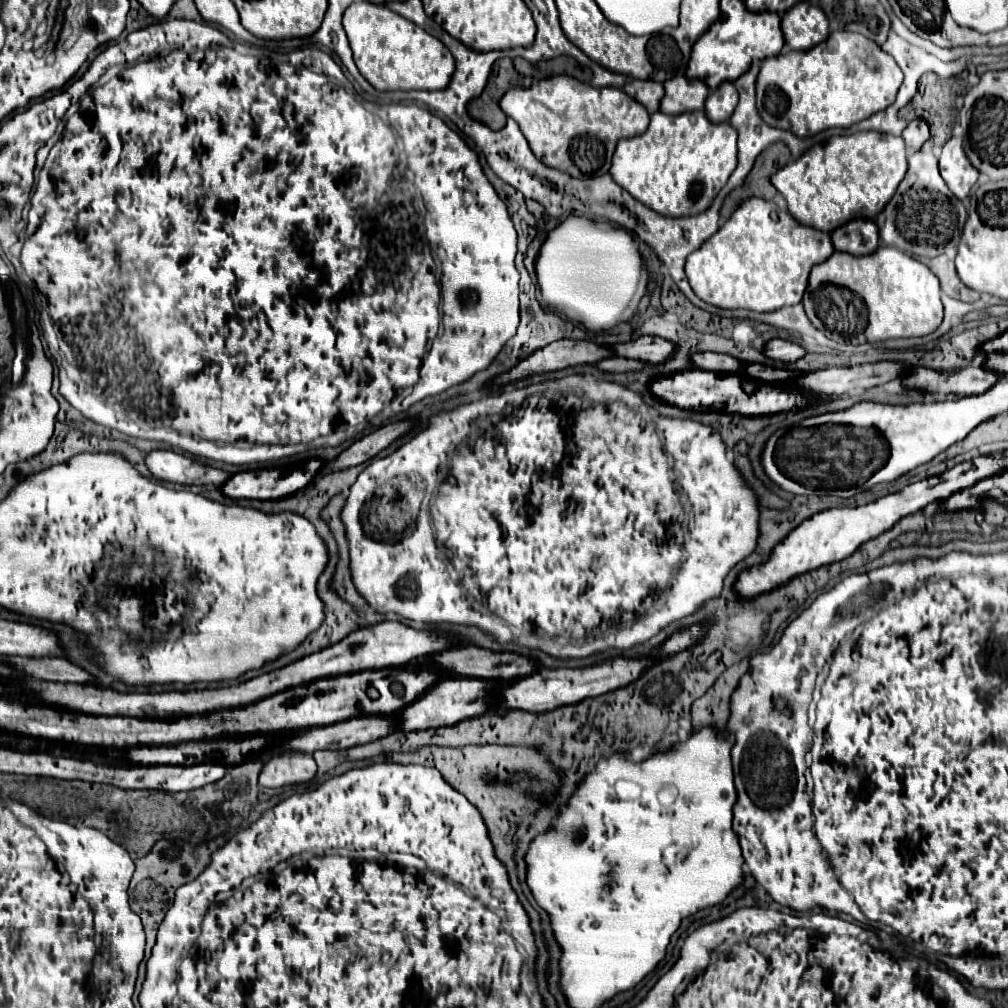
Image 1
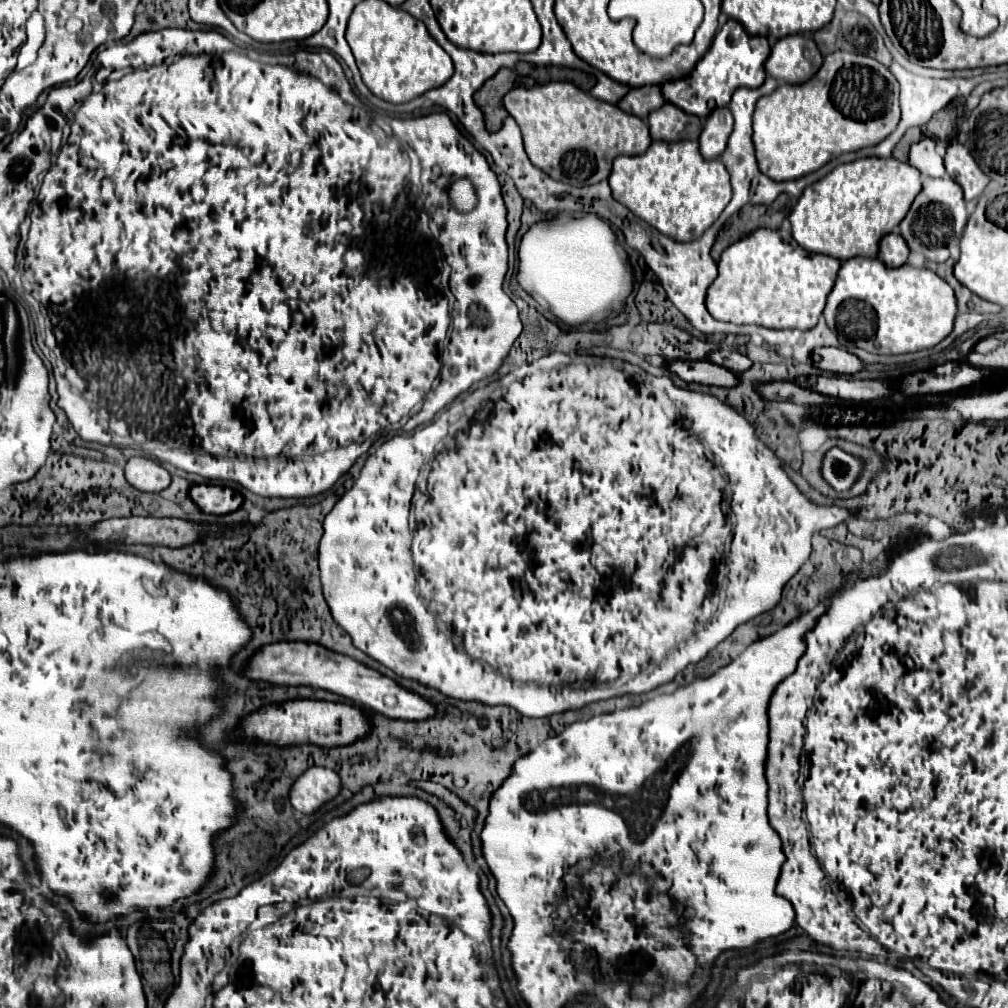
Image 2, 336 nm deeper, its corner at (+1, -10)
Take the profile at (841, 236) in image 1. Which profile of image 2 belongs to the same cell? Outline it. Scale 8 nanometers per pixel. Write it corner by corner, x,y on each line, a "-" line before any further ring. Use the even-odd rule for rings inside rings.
892,232
892,234
882,238
878,258
886,266
894,266
894,268
902,266
908,260
908,254
910,254
910,248
908,248
906,240
902,240
902,236
898,232

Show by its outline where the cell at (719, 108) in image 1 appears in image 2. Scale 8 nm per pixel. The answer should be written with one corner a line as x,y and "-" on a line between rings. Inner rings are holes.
716,108
704,122
704,130
700,134
700,154
706,160
720,158
726,150
728,136
732,134
734,118
728,108

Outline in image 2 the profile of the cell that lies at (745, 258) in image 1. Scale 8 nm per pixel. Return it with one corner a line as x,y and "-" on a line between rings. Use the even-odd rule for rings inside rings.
760,228
722,252
718,278
708,288
706,308
720,322
810,330
822,316
840,266
842,262
832,256
810,254
798,248
788,232

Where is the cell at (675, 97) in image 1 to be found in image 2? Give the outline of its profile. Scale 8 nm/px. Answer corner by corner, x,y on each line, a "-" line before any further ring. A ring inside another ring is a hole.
668,102
648,116
648,126
652,140
664,142
698,140
702,132
702,120
698,116
690,116

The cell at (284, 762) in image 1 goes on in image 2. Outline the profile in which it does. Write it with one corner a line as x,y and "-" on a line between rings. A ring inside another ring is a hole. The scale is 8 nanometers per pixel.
310,768
292,788
292,806
302,814
314,814
322,804
340,794
340,776
330,768

